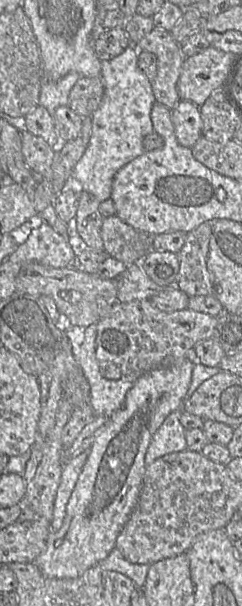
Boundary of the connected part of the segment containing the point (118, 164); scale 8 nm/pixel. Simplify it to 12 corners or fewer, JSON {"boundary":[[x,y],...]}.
{"boundary":[[136,46],[101,61],[103,98],[71,173],[110,199],[156,100]]}

